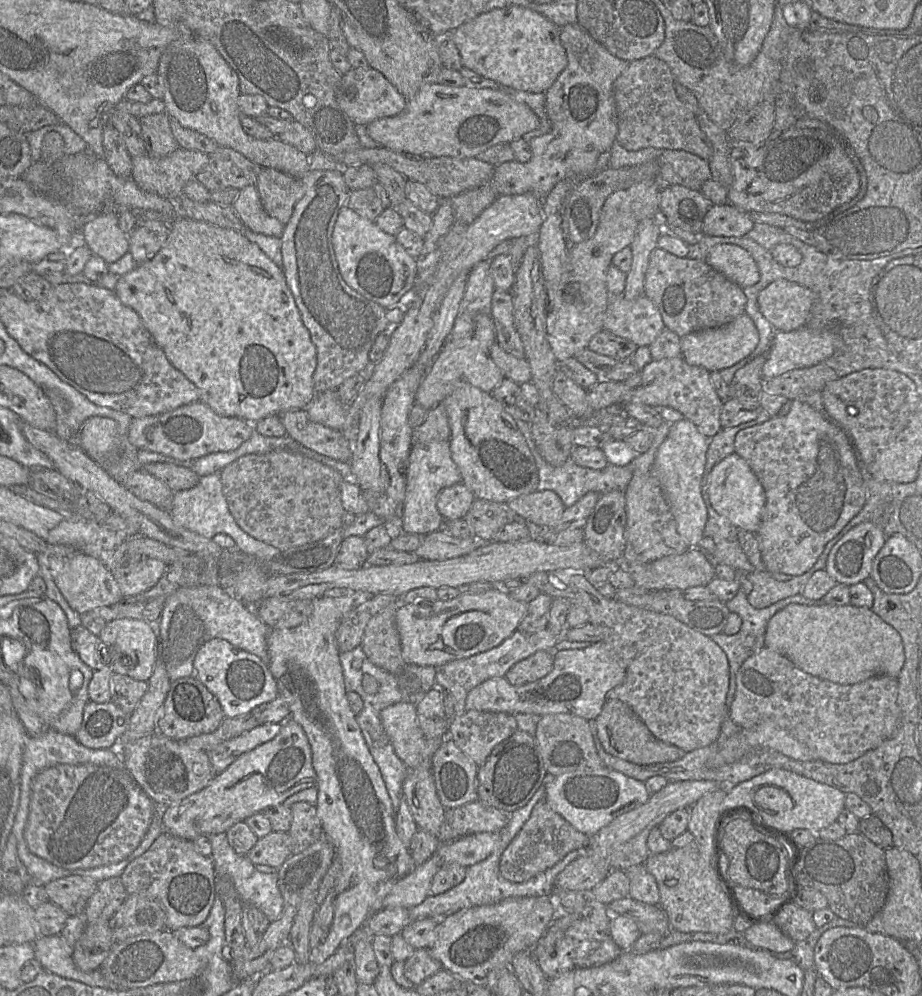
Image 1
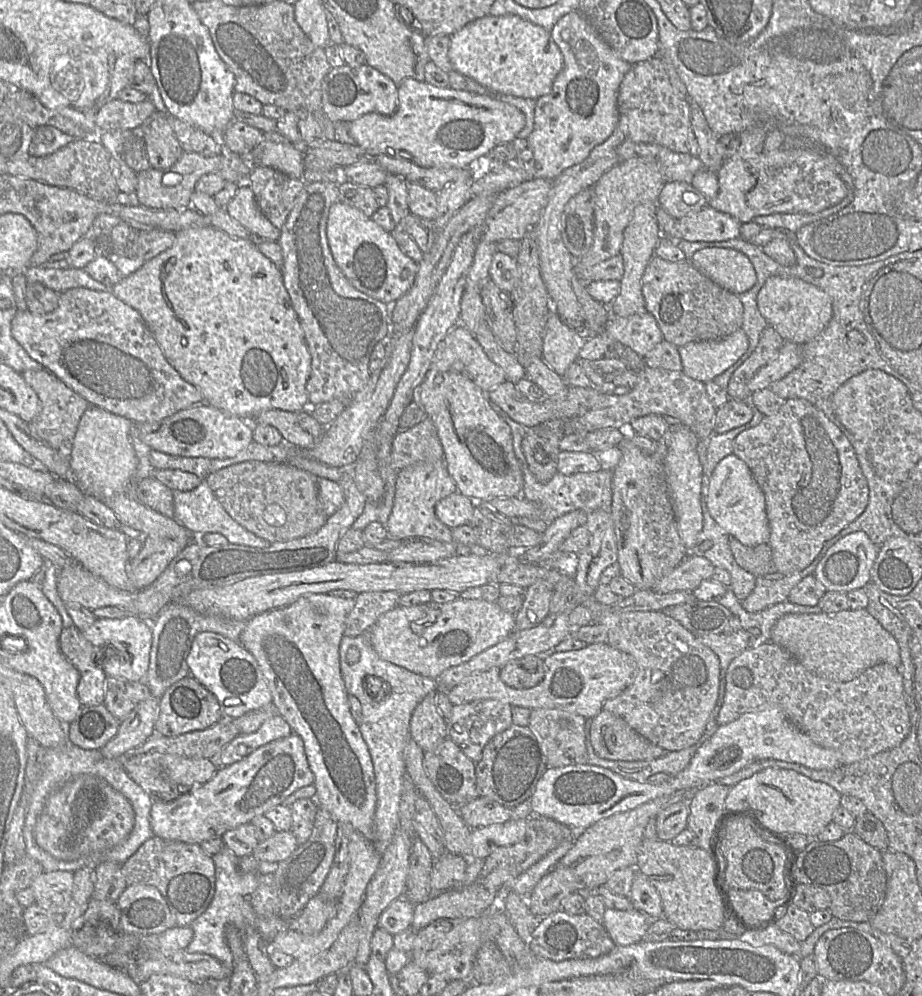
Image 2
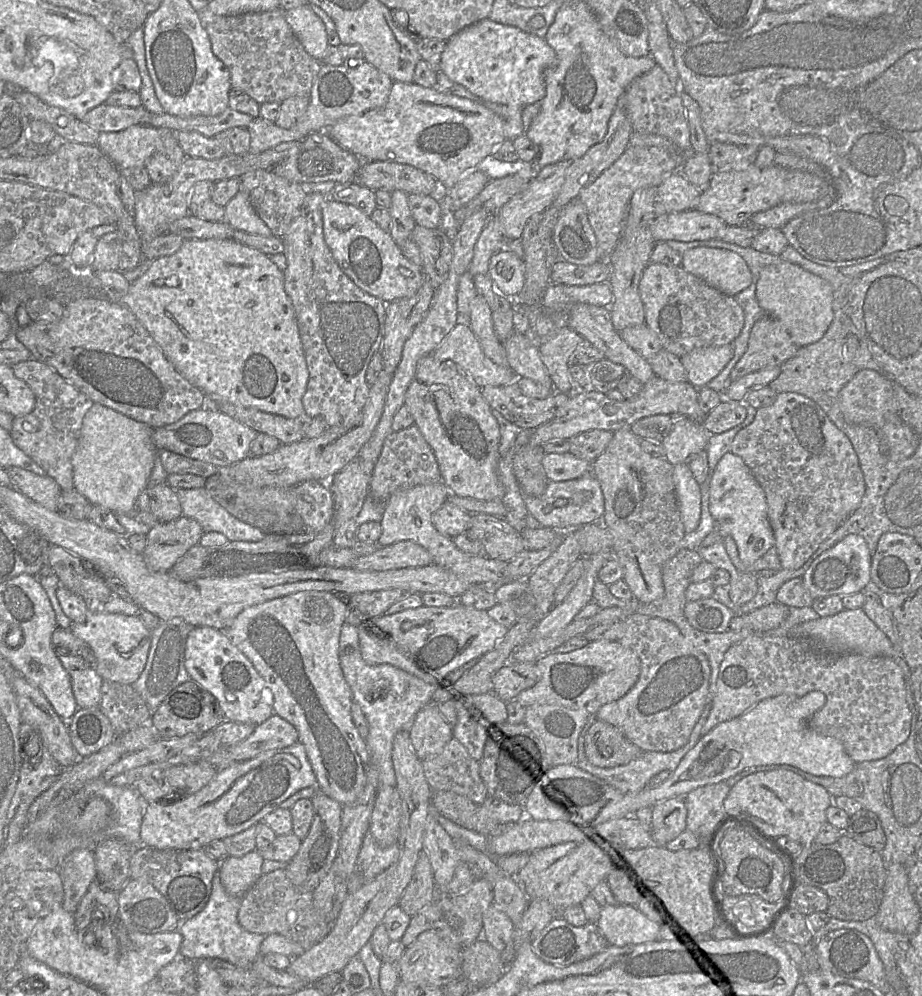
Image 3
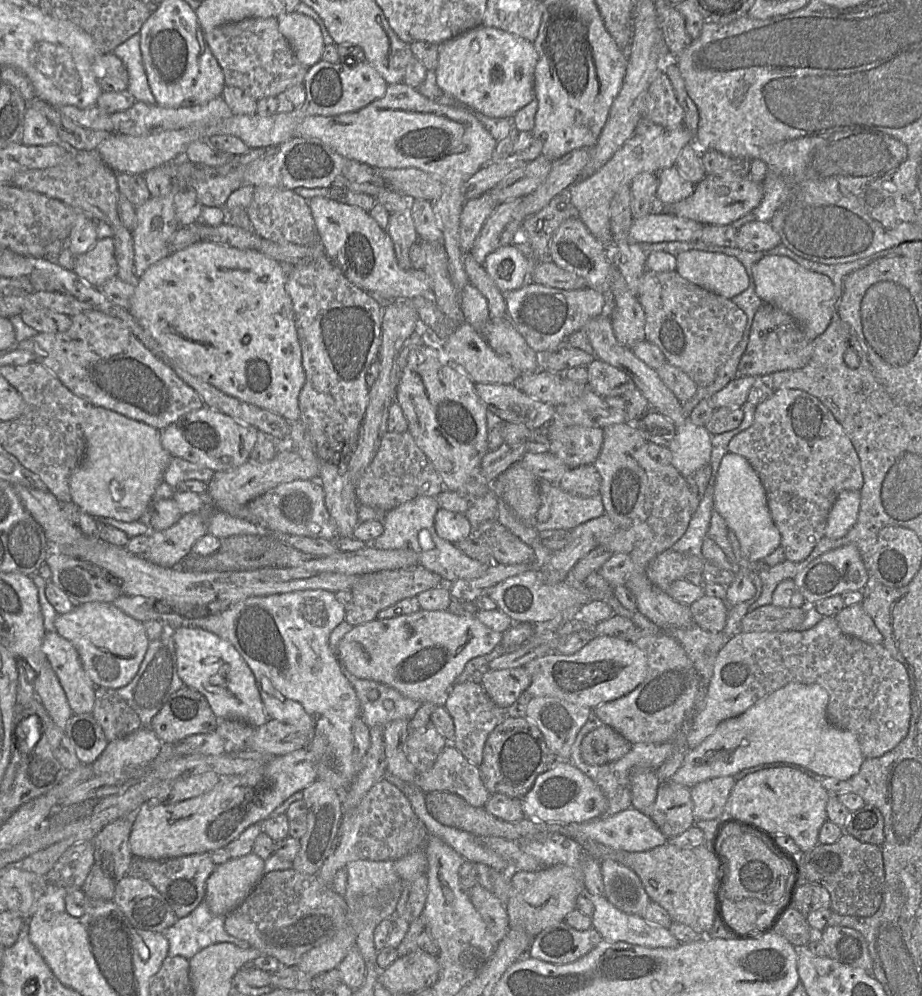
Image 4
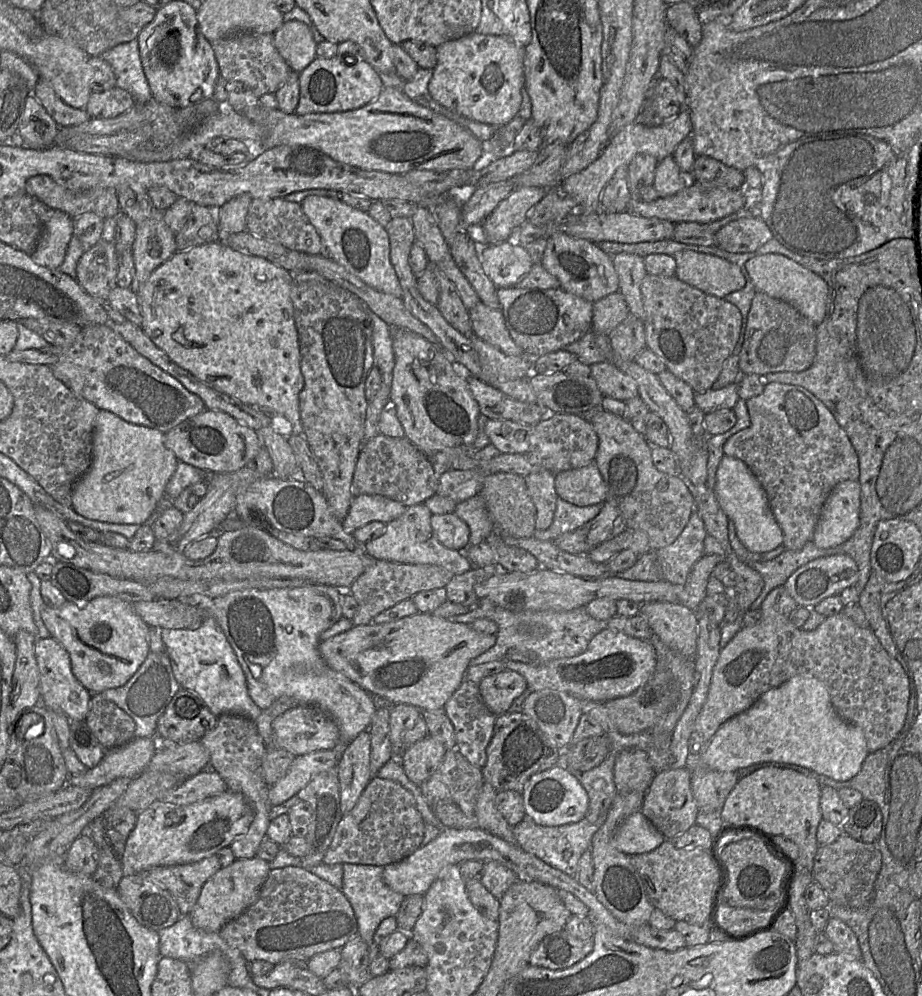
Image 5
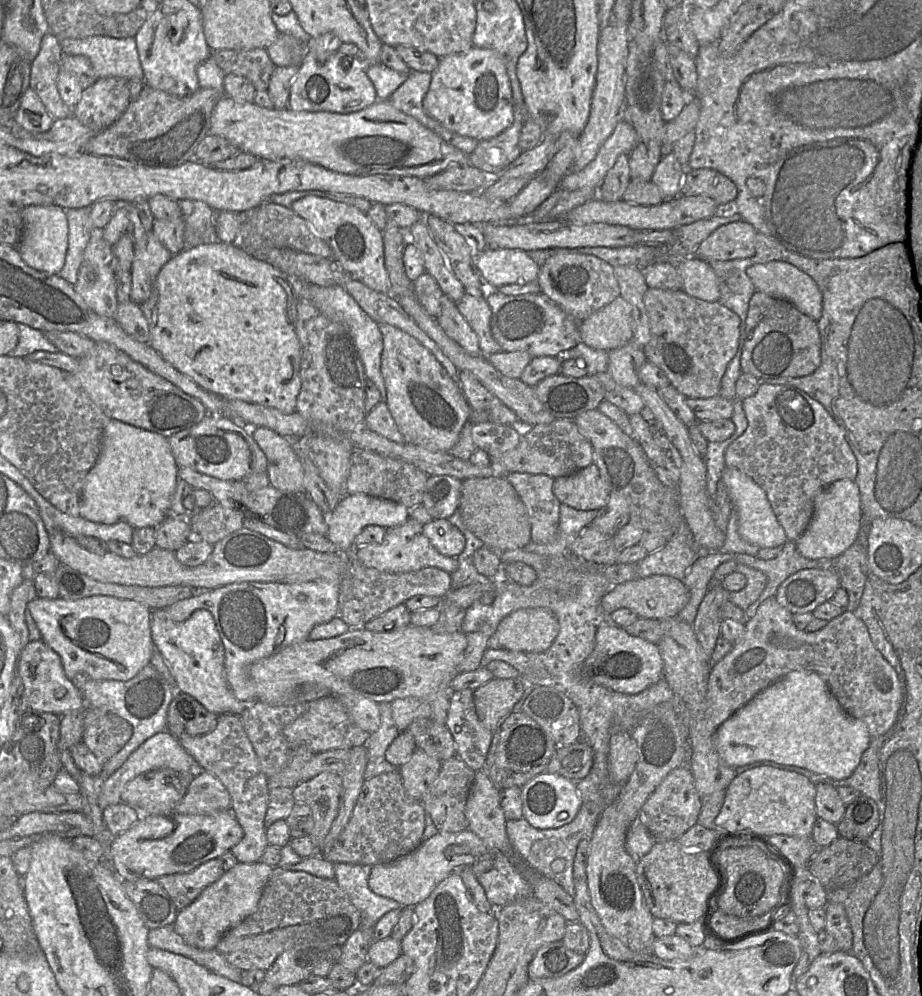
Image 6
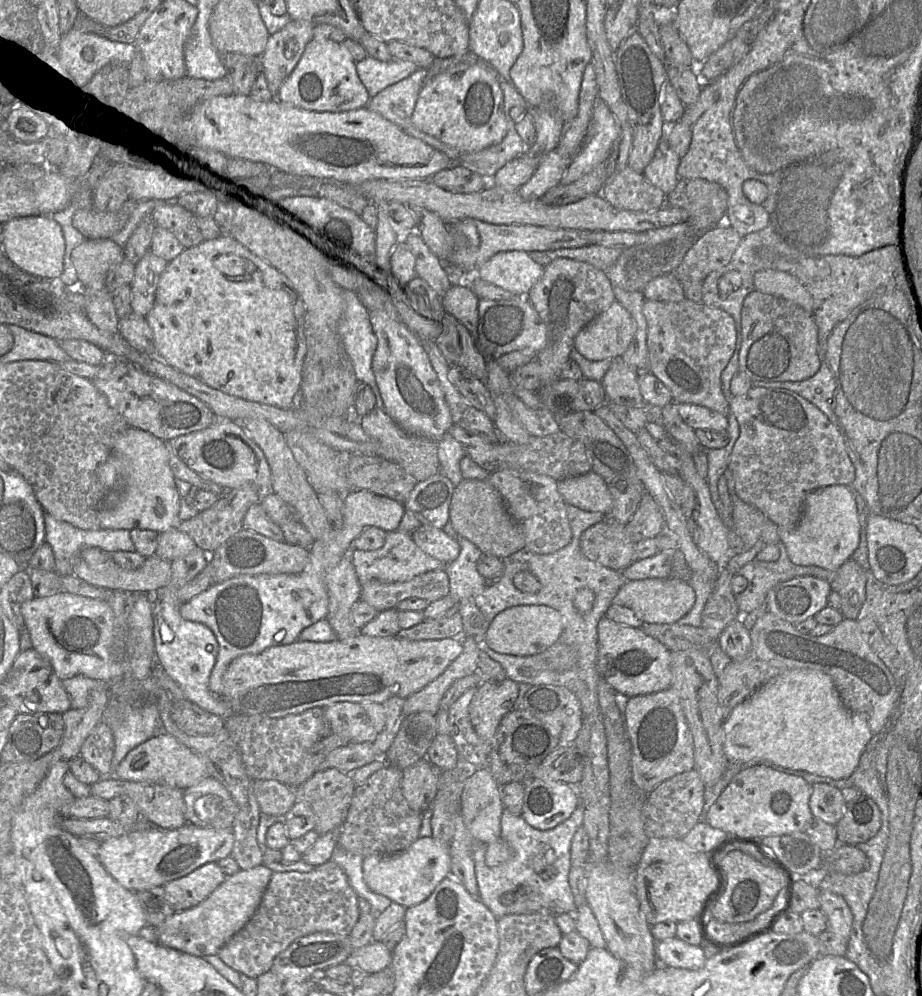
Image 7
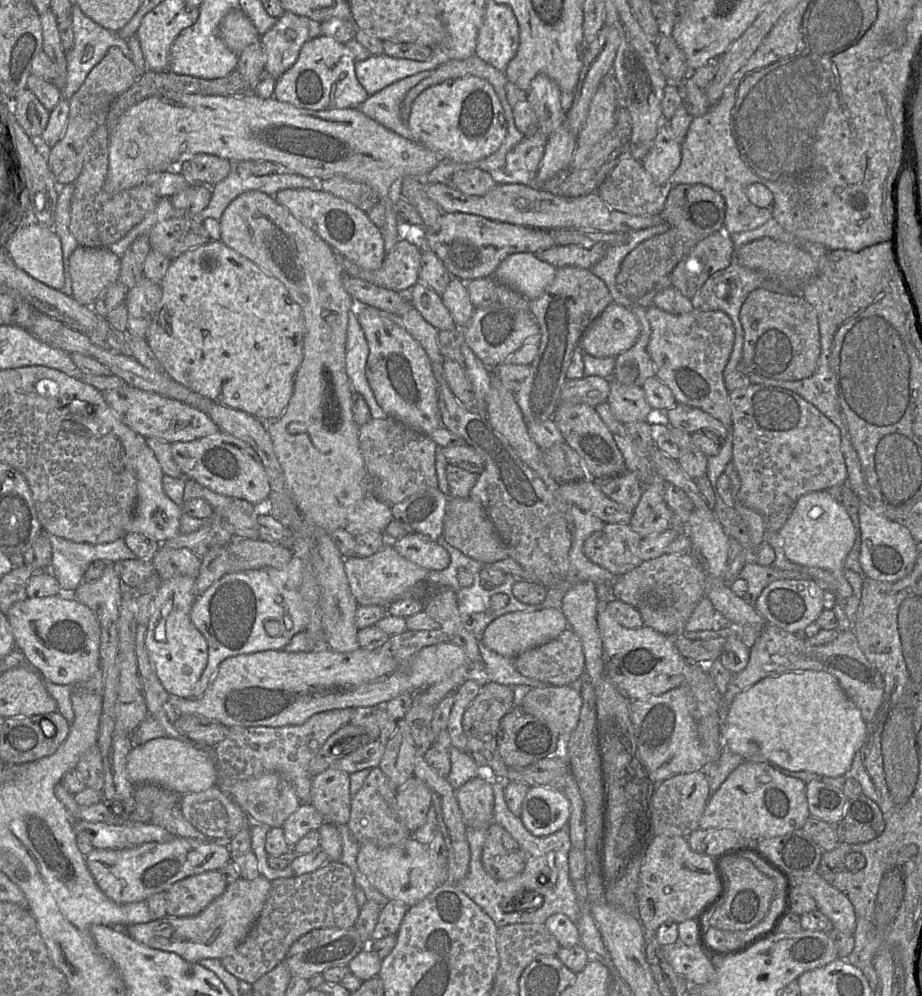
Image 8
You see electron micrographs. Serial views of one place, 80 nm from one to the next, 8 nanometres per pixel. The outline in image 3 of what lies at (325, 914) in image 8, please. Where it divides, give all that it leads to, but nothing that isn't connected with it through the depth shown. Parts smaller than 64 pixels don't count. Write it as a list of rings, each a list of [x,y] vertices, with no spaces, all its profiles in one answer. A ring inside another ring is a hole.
[[[284,870],[262,874],[258,881],[243,895],[237,914],[239,924],[251,933],[268,936],[279,934],[297,942],[304,950],[324,939],[330,924],[323,921],[313,904],[313,893],[300,891],[287,878]]]

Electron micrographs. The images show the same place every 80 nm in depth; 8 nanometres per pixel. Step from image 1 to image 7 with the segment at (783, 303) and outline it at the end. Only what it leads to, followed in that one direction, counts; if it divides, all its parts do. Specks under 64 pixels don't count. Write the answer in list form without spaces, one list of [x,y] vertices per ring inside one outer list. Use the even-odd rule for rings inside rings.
[[[761,270],[754,275],[755,289],[773,296],[789,300],[809,313],[814,312],[810,293],[793,275],[778,270]]]

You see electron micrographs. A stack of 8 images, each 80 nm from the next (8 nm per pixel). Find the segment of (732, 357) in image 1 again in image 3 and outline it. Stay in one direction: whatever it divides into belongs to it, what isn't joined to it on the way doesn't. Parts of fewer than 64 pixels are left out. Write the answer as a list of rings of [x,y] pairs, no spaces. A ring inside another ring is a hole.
[[[733,343],[701,347],[680,357],[686,370],[687,381],[696,388],[703,388],[714,379],[733,357]]]

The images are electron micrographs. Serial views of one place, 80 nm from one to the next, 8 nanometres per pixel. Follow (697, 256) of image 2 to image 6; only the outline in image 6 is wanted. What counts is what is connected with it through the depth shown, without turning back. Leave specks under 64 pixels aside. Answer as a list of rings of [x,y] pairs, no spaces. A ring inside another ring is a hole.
[[[695,256],[681,261],[678,271],[683,282],[683,290],[690,296],[707,302],[718,301],[719,283],[709,262]]]

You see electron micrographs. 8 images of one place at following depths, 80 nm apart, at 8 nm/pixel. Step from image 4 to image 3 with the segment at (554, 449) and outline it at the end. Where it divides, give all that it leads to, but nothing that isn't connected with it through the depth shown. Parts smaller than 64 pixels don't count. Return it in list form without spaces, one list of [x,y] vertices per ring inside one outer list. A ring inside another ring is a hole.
[[[602,429],[579,433],[569,438],[569,453],[577,458],[593,462],[606,449],[613,433]]]

